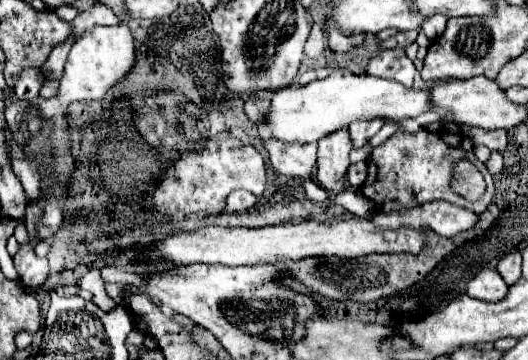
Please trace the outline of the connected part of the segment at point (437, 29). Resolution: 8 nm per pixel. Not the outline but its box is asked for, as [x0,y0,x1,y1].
[421,16,447,40]

